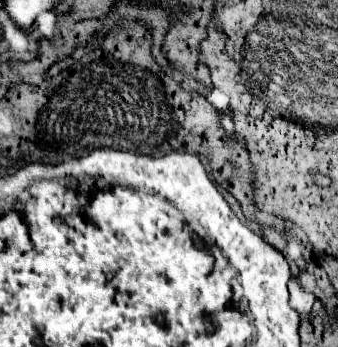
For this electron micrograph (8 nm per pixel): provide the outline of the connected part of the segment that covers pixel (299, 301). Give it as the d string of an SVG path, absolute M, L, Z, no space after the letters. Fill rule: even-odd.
M300 275L294 277L290 283L288 283L288 289L290 289L290 301L292 301L292 307L304 317L308 315L308 311L312 309L316 297L312 291L304 289L304 285L300 283Z

